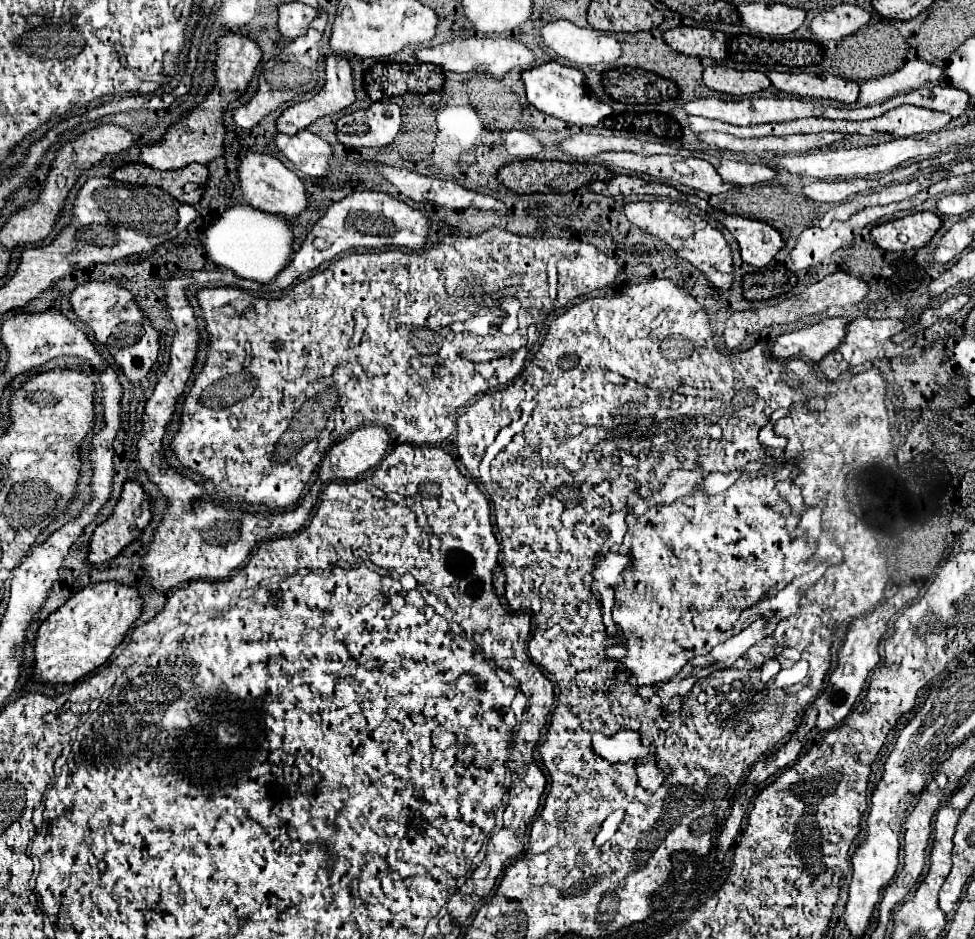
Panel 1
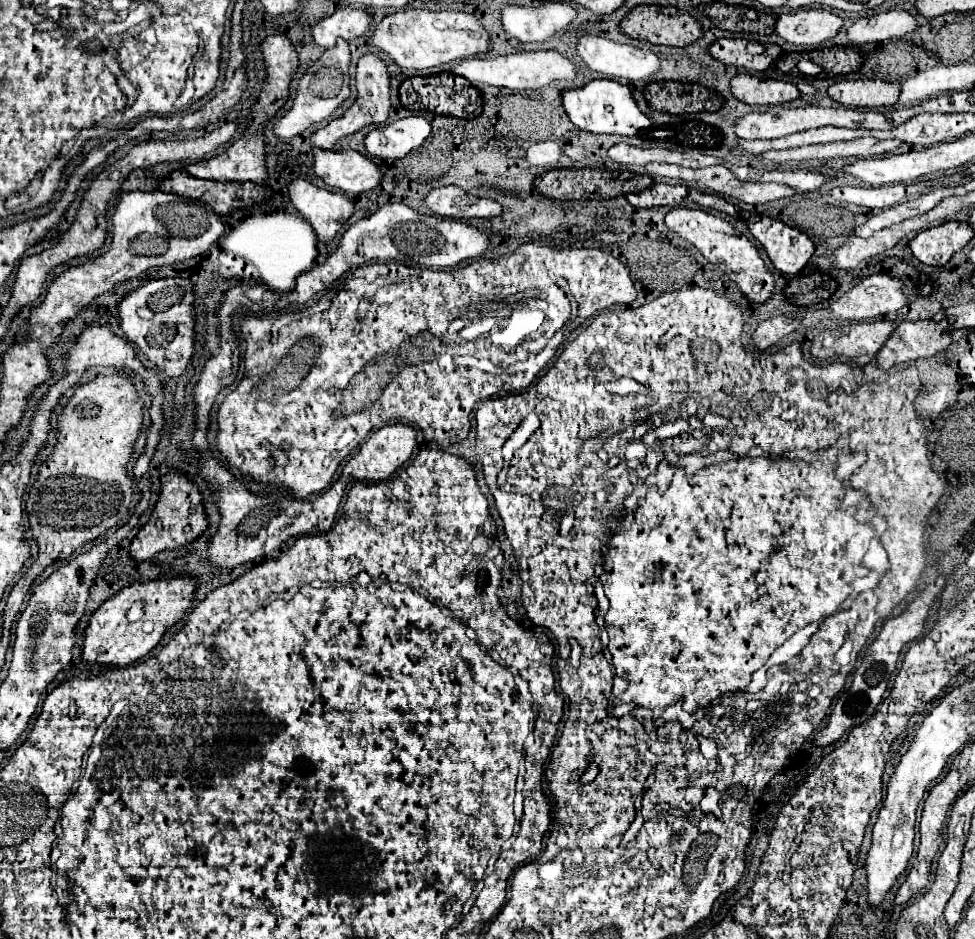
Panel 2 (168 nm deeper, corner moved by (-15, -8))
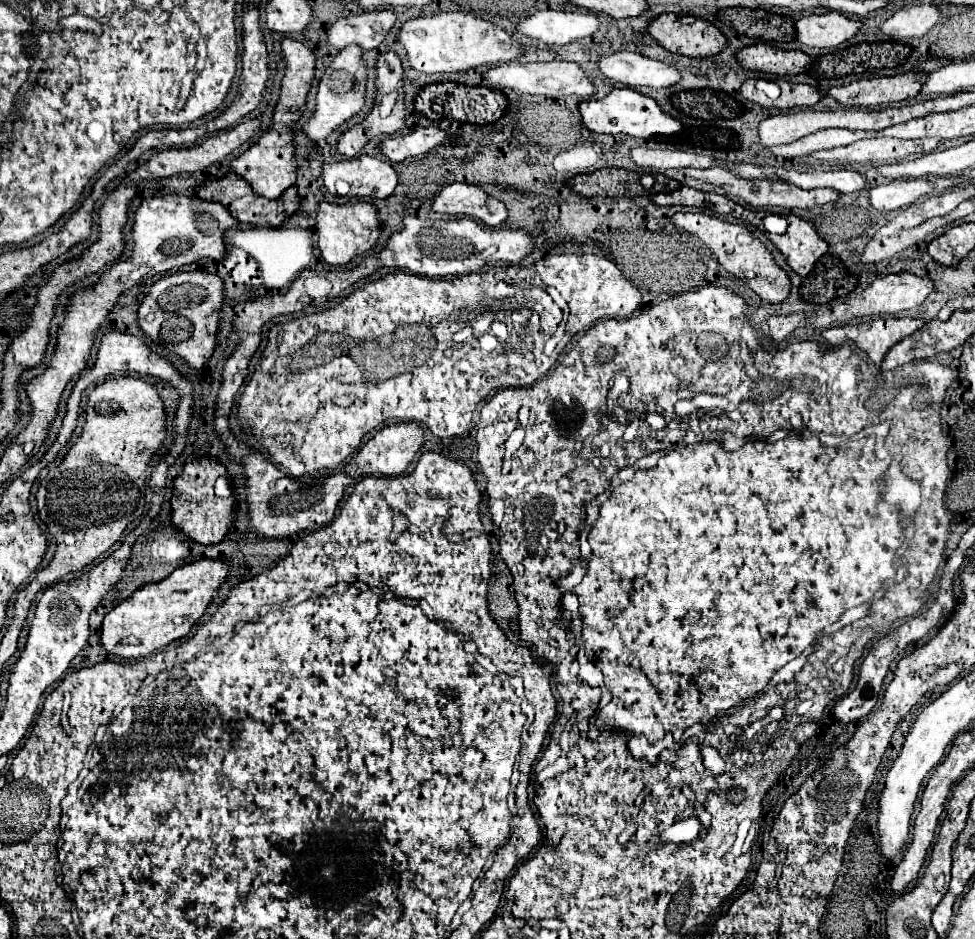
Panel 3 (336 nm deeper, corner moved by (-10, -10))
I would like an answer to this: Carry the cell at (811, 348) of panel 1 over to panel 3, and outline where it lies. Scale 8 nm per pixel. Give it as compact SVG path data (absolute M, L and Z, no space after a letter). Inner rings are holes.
M875 318L871 322L857 324L847 338L851 338L857 348L867 352L867 356L879 366L891 346L915 334L925 324L927 322L921 318Z

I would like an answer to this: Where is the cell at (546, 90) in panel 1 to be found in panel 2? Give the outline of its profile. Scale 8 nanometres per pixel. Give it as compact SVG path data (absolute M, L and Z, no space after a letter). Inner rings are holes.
M590 80L590 82L586 82L586 84L580 86L580 88L574 88L574 90L562 90L562 92L560 92L560 98L562 98L562 106L564 106L568 118L572 120L572 124L574 124L576 128L584 130L584 132L634 136L638 130L652 126L652 120L646 118L646 116L638 110L638 106L636 106L636 102L634 102L634 98L632 98L628 86L624 86L624 84L616 82L616 80Z

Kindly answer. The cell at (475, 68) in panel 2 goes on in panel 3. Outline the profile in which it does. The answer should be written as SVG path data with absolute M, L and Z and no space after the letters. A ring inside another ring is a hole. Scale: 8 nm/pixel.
M545 62L545 64L501 64L495 68L489 68L483 74L485 84L493 88L515 88L521 90L519 94L531 94L531 96L567 96L567 94L581 94L585 98L595 94L595 84L583 74L583 70L575 62Z

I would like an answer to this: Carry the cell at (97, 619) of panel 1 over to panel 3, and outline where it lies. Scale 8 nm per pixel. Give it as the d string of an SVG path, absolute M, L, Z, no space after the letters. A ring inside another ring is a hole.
M201 558L177 568L169 578L139 588L129 600L115 606L103 620L101 644L113 656L125 660L143 658L179 638L189 636L191 628L205 614L217 590L227 580L231 564L225 560Z

